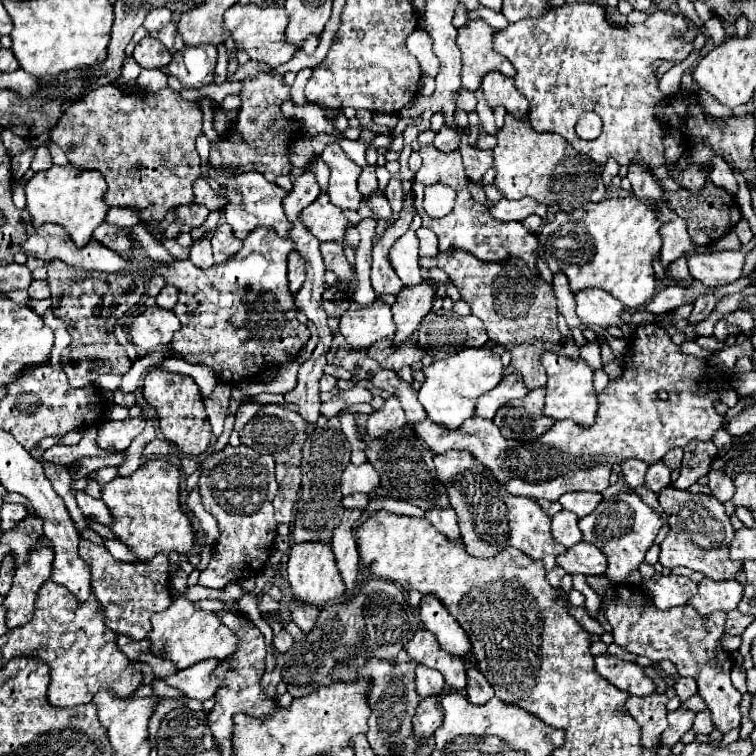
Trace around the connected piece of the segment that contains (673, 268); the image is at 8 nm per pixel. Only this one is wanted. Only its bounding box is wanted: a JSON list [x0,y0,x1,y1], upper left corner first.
[666,259,692,287]

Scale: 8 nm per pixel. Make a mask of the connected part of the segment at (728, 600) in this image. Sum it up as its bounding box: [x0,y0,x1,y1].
[690,579,742,615]

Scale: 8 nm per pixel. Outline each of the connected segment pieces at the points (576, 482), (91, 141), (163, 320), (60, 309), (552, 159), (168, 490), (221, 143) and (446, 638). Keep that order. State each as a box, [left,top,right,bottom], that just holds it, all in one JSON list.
[[414,323,728,501],[50,85,202,221],[128,307,182,353],[48,259,144,387],[494,117,606,213],[102,459,196,561],[210,73,294,181],[420,595,472,655]]

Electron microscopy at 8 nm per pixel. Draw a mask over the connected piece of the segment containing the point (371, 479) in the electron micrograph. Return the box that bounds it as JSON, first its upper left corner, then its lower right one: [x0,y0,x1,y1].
[340,463,380,495]

